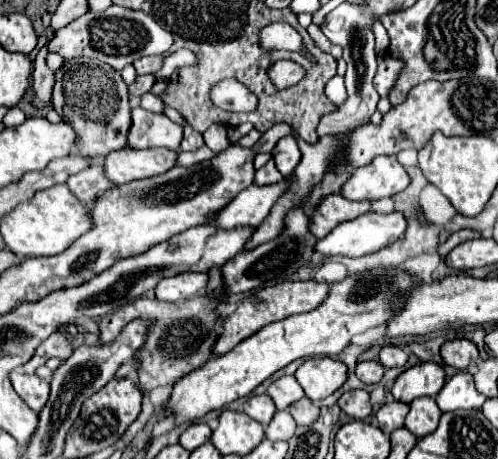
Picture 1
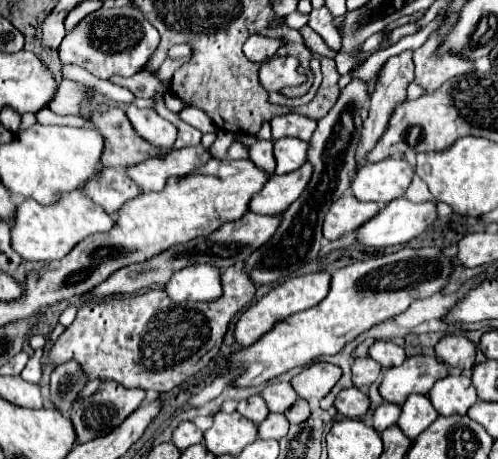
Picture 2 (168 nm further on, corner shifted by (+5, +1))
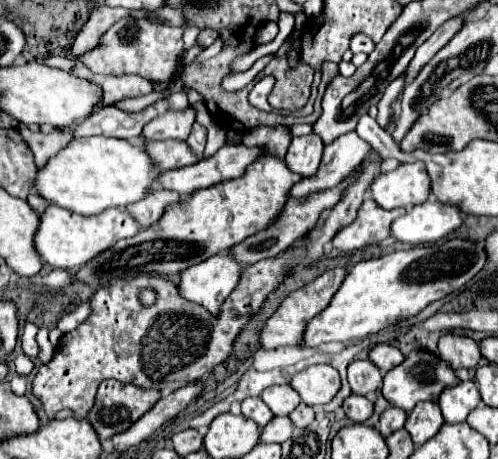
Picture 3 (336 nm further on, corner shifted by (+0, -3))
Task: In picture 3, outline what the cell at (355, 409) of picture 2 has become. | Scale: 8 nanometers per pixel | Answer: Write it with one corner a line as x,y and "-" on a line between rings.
350,395
344,399
344,411
354,423
364,423
372,415
372,403
362,395

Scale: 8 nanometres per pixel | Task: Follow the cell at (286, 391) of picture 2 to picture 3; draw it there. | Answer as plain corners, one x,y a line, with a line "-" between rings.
274,385
262,391
262,401
274,415
290,415
300,403
300,395
290,385

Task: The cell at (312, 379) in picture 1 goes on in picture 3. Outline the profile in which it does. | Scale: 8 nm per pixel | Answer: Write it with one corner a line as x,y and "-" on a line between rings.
310,365
296,373
290,383
306,405
324,405
340,389
340,375
330,365

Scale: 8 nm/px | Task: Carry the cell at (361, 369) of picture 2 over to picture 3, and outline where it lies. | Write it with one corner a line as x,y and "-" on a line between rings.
352,361
348,365
348,383
352,393
366,395
370,391
378,391
382,387
382,375
372,361

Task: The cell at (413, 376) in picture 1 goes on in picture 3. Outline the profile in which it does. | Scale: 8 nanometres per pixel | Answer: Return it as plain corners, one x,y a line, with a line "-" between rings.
420,349
420,351
412,351
406,355
406,359
392,367
386,375
384,375
384,385
382,385
382,395
386,397
386,401
394,407
404,409
406,413
410,413
414,409
416,403
420,401
438,401
440,393
448,387
458,385
458,377
454,375
454,369
442,361
436,353

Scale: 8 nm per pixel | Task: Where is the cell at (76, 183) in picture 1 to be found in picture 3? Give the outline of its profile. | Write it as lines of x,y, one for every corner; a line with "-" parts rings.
154,189
142,201
138,201
126,209
140,223
140,227
152,227
152,225
156,225
156,221
160,221
160,217
164,215
164,209
168,205
180,203
180,201
182,201
182,197
178,193
172,193
166,189

